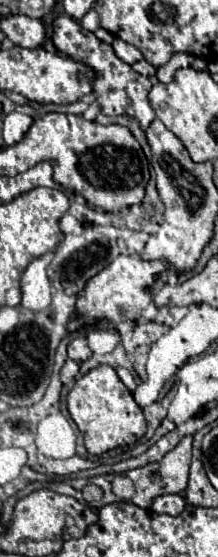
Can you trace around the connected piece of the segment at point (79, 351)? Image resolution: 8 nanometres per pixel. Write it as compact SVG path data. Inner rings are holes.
M74 338L74 340L68 344L68 358L72 358L74 362L82 364L82 362L88 360L90 356L92 356L92 350L88 348L86 338Z

